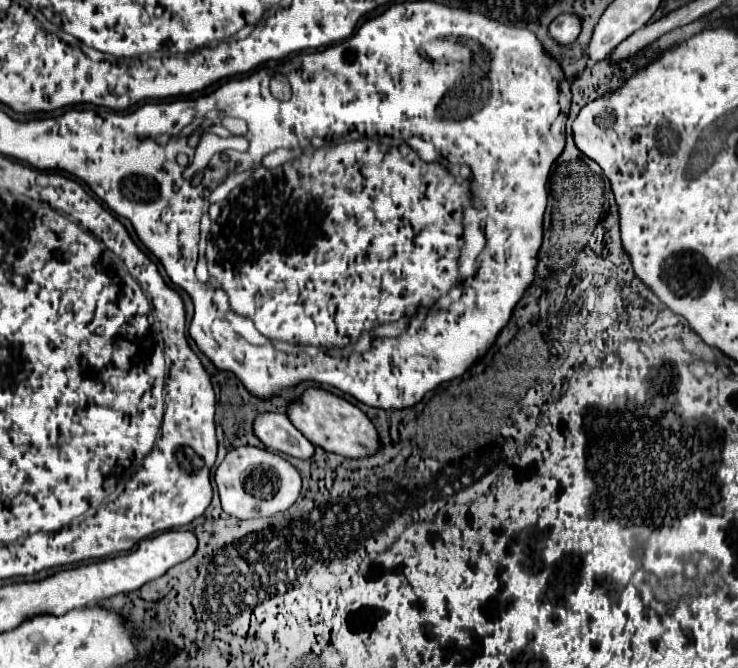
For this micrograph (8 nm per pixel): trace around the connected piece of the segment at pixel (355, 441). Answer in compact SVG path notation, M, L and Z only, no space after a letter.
M308 388L302 394L302 400L290 406L288 418L312 444L324 448L326 452L334 452L346 458L366 458L380 452L380 436L368 416L360 408L332 392Z

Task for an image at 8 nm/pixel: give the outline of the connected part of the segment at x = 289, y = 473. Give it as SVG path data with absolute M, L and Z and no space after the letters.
M240 446L226 454L216 470L216 486L222 500L222 510L234 518L266 518L288 510L300 496L302 478L298 470L280 454L272 454L254 446Z

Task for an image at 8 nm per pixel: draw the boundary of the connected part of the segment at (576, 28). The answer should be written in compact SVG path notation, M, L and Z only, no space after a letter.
M560 14L550 24L550 34L558 44L570 44L582 30L582 18L578 14Z

